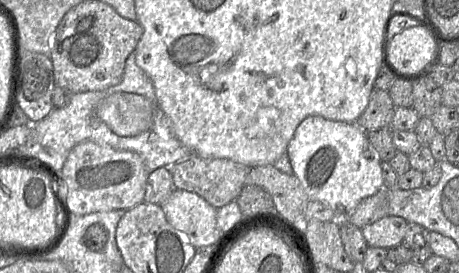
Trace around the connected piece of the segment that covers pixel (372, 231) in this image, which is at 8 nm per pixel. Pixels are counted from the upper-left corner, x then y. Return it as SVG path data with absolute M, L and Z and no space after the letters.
M386 215L362 229L362 234L369 247L389 249L404 243L408 222L399 217Z

